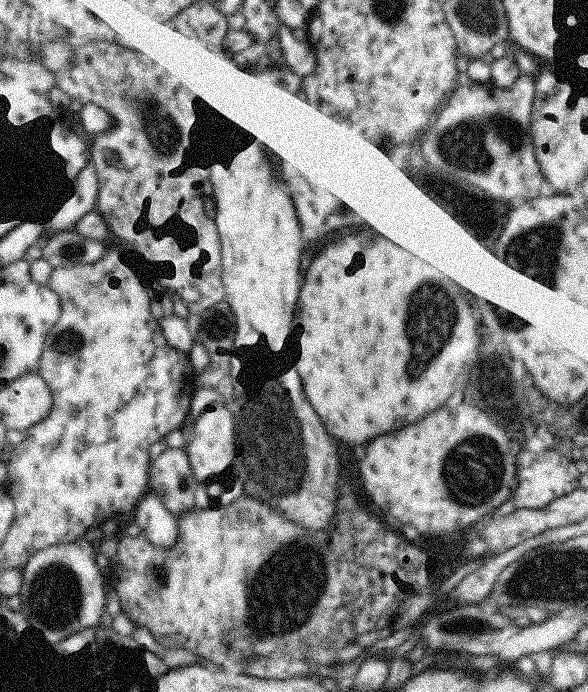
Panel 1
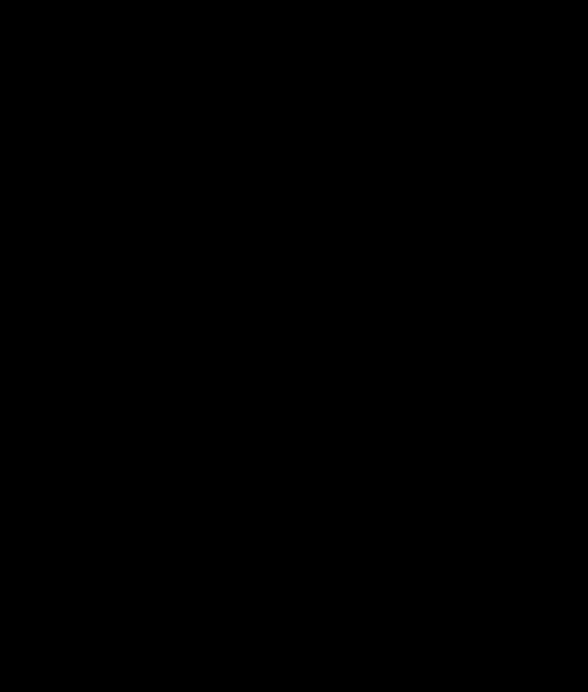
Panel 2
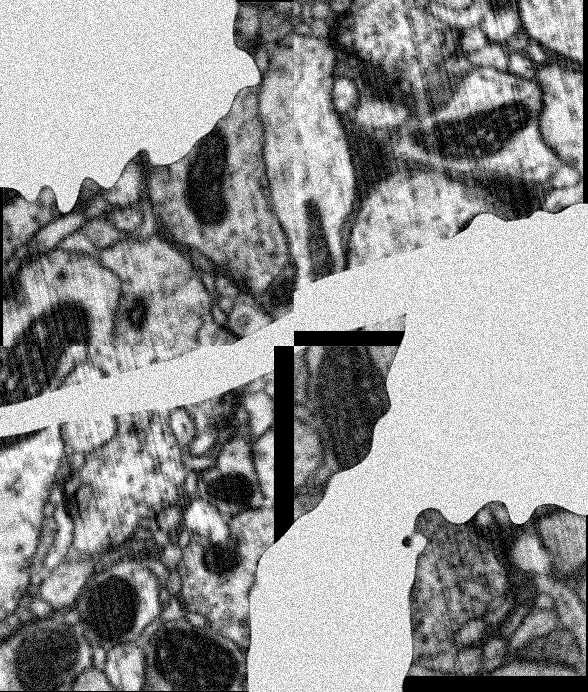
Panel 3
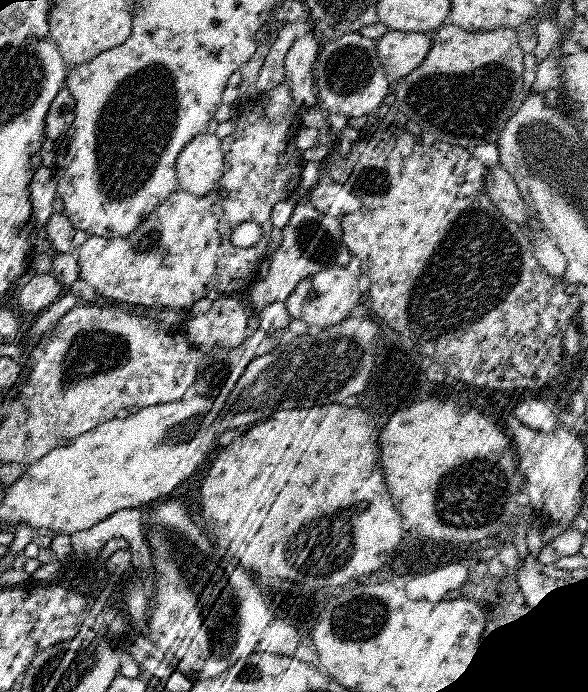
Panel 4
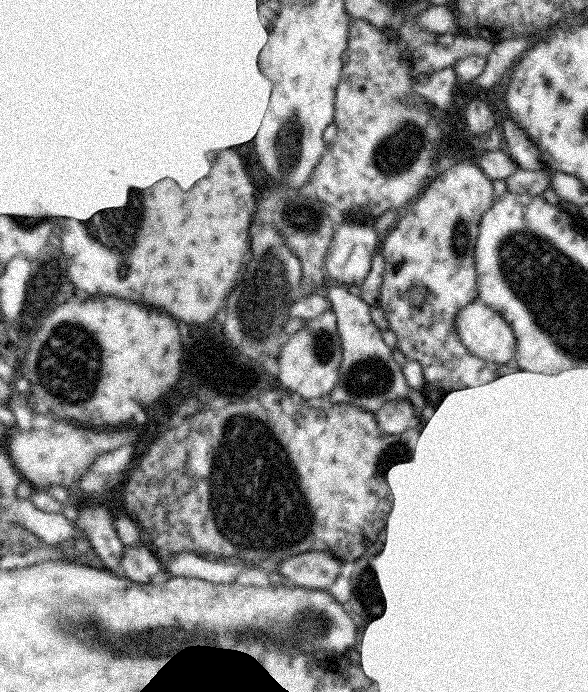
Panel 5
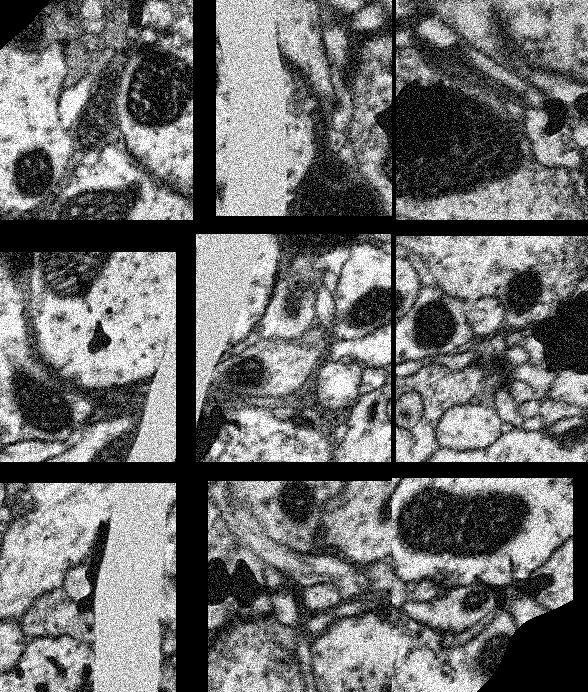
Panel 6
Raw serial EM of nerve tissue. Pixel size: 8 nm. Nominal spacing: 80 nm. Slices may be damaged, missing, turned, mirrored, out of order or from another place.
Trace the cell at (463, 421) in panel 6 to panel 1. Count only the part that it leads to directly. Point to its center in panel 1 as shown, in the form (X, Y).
(23, 402)

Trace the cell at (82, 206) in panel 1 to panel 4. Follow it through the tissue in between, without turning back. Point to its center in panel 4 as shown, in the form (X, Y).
(42, 290)

